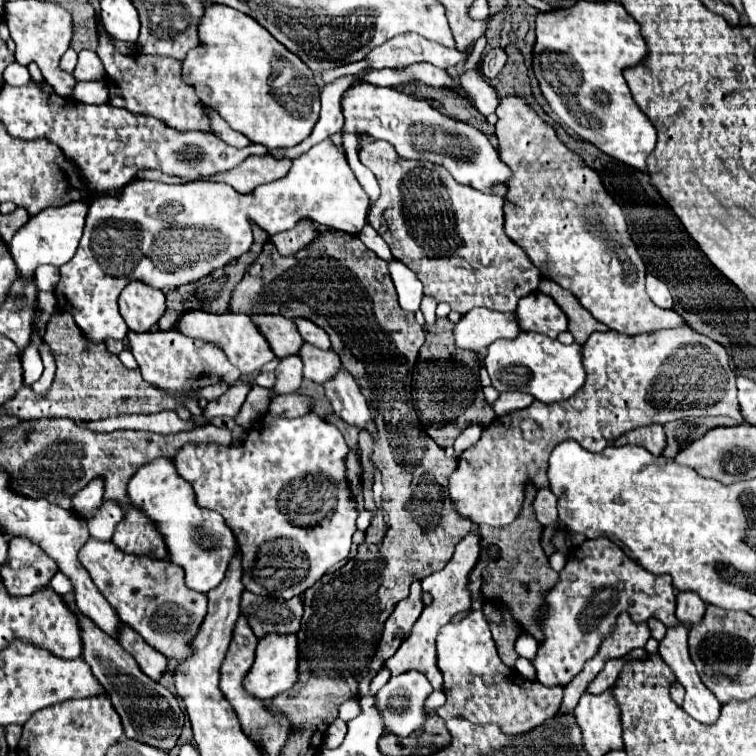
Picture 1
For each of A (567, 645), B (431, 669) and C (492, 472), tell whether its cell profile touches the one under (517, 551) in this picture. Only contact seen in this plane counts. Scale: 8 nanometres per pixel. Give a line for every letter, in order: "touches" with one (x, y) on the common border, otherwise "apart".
A: touches (546, 609)
B: touches (475, 562)
C: touches (518, 513)

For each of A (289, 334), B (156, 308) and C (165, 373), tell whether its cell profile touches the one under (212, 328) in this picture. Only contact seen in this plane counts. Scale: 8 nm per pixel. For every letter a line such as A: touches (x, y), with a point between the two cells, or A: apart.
A: touches (263, 335)
B: apart
C: touches (216, 346)

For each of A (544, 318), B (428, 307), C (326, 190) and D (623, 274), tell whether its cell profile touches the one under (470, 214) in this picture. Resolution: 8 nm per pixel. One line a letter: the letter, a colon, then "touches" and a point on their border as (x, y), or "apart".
A: touches (522, 297)
B: touches (431, 296)
C: touches (367, 213)
D: touches (516, 243)

